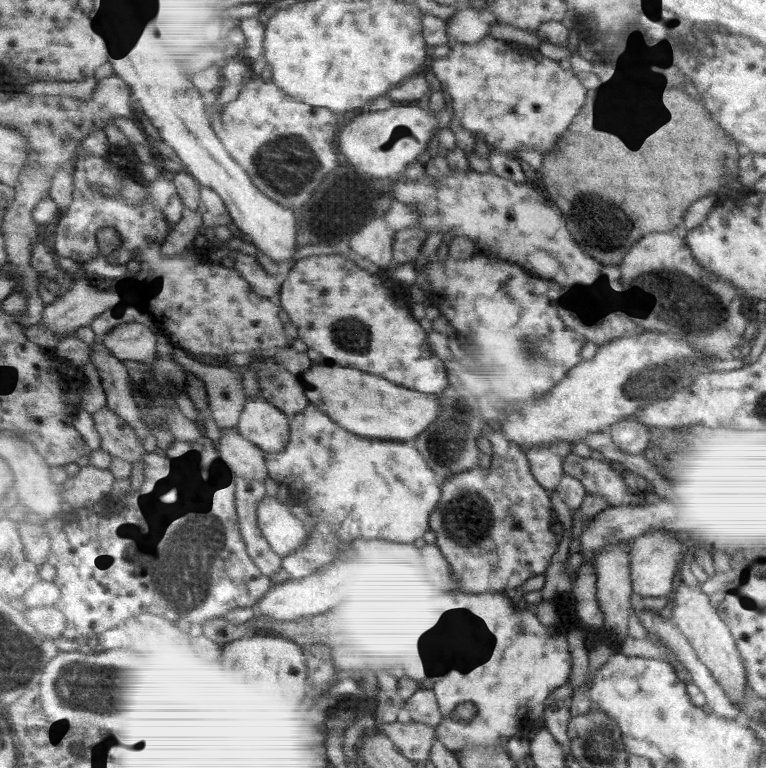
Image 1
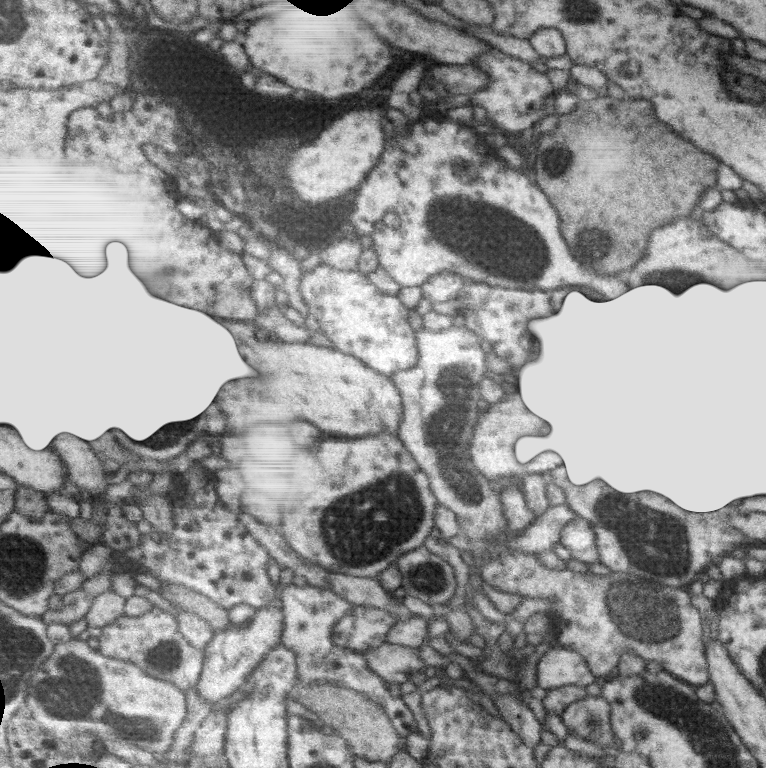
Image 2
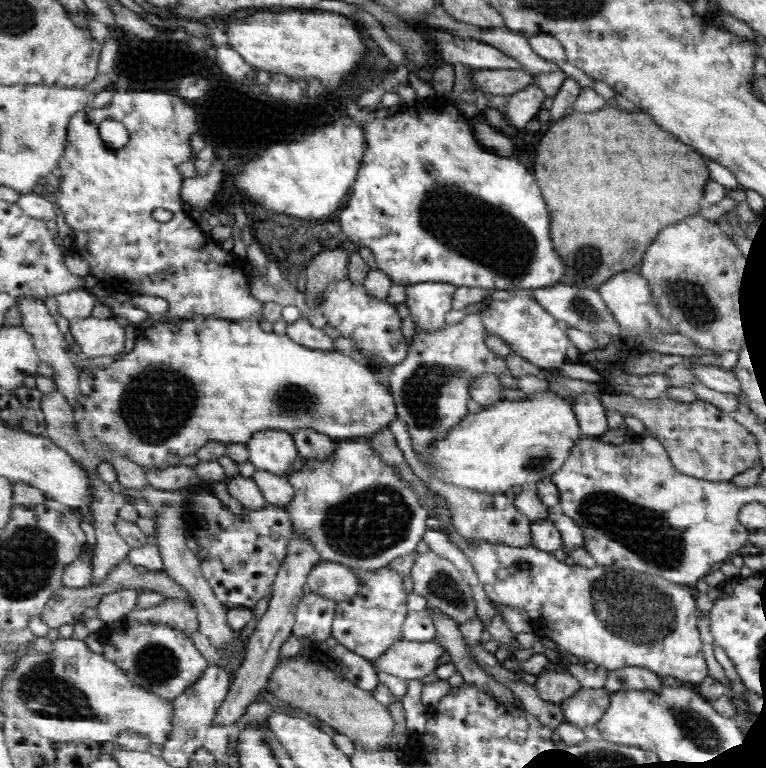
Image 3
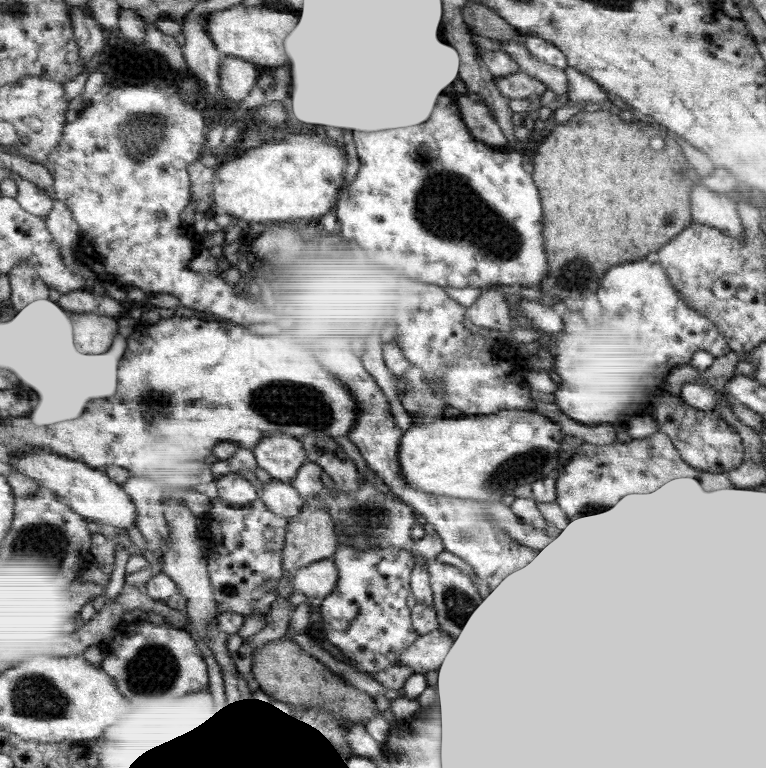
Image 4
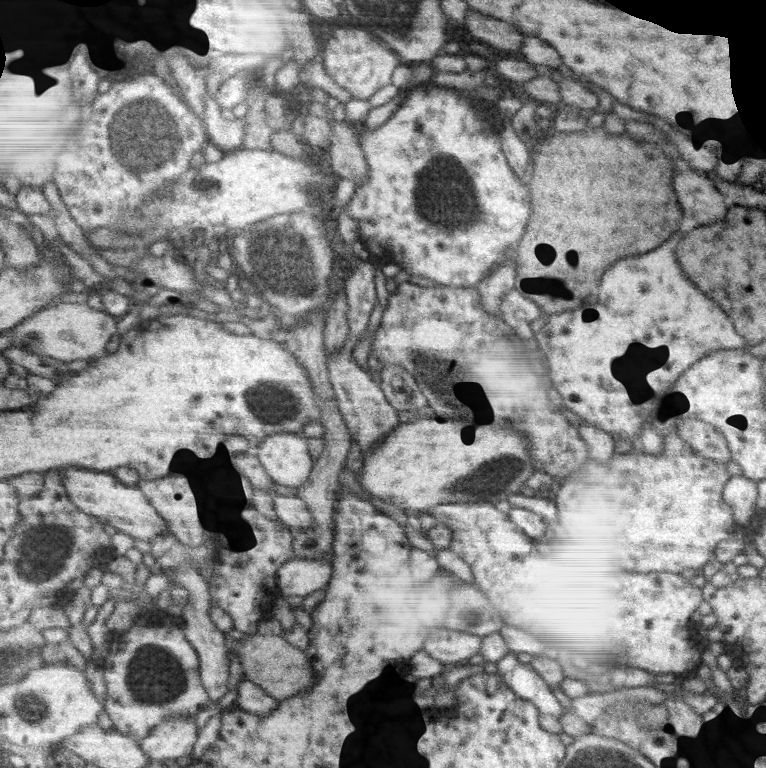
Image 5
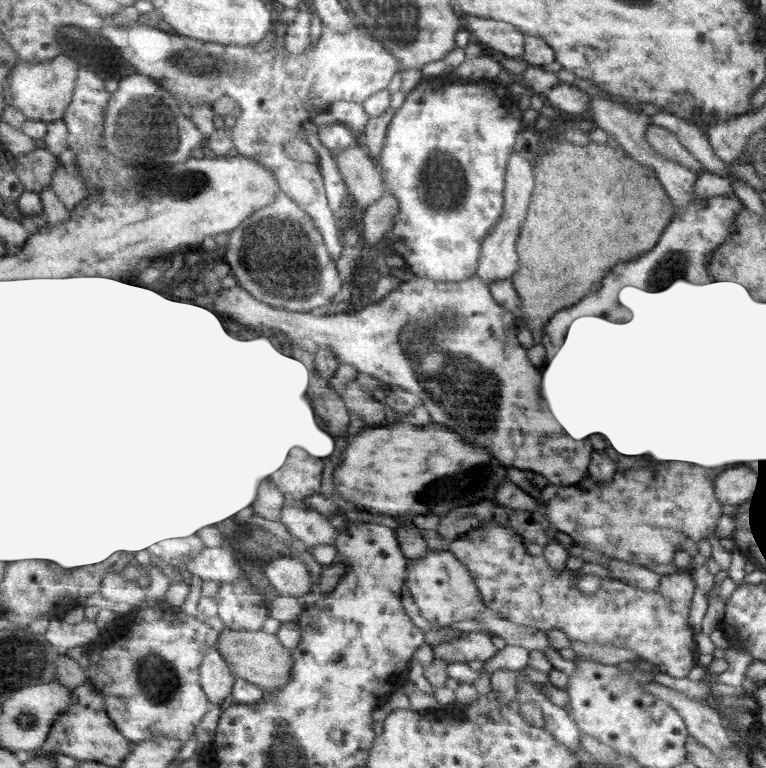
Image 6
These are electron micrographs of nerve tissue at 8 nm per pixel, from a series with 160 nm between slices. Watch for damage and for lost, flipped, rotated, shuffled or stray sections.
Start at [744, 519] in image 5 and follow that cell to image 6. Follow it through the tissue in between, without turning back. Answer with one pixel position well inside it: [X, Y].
[736, 484]

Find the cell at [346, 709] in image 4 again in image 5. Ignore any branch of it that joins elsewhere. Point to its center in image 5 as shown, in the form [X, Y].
[272, 663]

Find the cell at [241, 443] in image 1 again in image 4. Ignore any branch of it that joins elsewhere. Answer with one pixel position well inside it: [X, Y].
[283, 498]

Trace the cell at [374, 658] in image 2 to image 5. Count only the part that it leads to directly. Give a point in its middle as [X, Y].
[449, 647]

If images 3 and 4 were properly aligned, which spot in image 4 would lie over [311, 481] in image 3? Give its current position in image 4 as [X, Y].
[311, 481]

